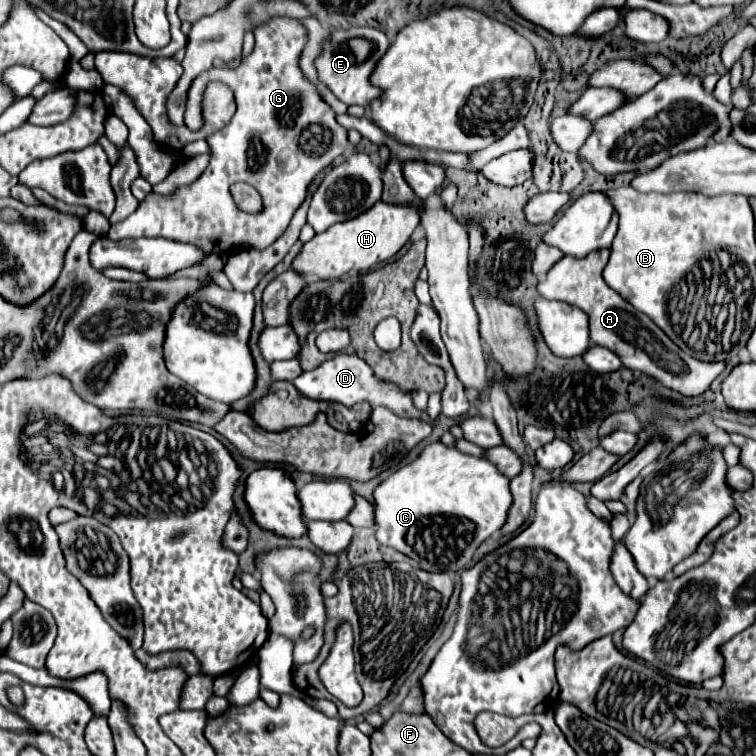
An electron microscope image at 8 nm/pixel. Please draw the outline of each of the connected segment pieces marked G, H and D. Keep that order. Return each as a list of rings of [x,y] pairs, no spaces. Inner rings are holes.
[[[273,18],[267,24],[255,28],[253,34],[255,34],[255,48],[237,70],[217,70],[217,68],[205,70],[205,74],[199,74],[193,80],[193,86],[189,88],[185,118],[201,118],[201,96],[203,96],[203,90],[209,80],[225,82],[233,90],[235,102],[237,102],[237,112],[233,114],[233,120],[223,130],[219,130],[217,134],[211,134],[207,138],[211,160],[209,160],[209,166],[205,168],[205,172],[195,182],[181,186],[171,194],[161,196],[157,192],[151,192],[129,218],[111,226],[111,230],[107,232],[107,238],[125,240],[125,238],[141,238],[141,236],[167,236],[169,240],[189,242],[189,244],[197,246],[203,254],[217,254],[217,256],[233,254],[245,246],[263,250],[263,248],[271,246],[285,232],[295,210],[305,200],[305,190],[307,190],[309,182],[323,168],[327,168],[337,156],[341,156],[347,150],[347,130],[335,122],[335,112],[329,108],[329,104],[325,104],[319,98],[315,86],[311,82],[307,82],[299,70],[299,54],[307,40],[305,28],[293,18]],[[311,124],[321,124],[327,130],[327,142],[329,142],[327,150],[321,148],[323,144],[311,144],[311,146],[317,146],[317,156],[305,154],[301,150],[301,142],[299,142],[301,134]],[[235,182],[245,182],[261,194],[261,198],[263,198],[261,212],[247,214],[243,210],[237,210],[231,190],[229,190]]]
[[[377,202],[365,214],[349,222],[333,224],[329,230],[315,234],[315,238],[303,244],[301,252],[295,256],[291,270],[297,270],[297,274],[301,276],[315,274],[321,280],[339,280],[351,270],[371,270],[379,262],[393,258],[407,244],[419,222],[419,212],[413,206],[393,206]]]
[[[337,354],[329,360],[325,360],[321,366],[317,366],[315,370],[309,372],[301,372],[293,384],[297,386],[297,390],[301,390],[301,394],[305,394],[307,398],[313,400],[327,400],[327,402],[341,402],[345,406],[353,406],[361,400],[367,400],[371,406],[387,406],[393,412],[401,414],[401,416],[409,416],[409,418],[421,418],[425,422],[429,422],[429,416],[425,410],[417,410],[411,402],[411,394],[409,392],[401,392],[395,384],[391,382],[383,382],[379,378],[375,378],[373,370],[369,368],[367,362],[363,362],[357,356],[349,356],[349,354]]]

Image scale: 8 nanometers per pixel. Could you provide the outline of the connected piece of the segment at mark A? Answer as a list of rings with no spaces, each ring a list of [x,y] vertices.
[[[607,248],[593,250],[591,254],[579,260],[573,256],[563,256],[559,262],[553,264],[553,268],[545,274],[545,278],[541,278],[541,282],[537,284],[537,292],[547,300],[561,300],[571,306],[579,306],[589,316],[591,342],[613,350],[621,358],[623,366],[631,370],[641,370],[659,380],[663,386],[669,386],[685,396],[703,394],[711,386],[711,382],[723,372],[727,360],[703,362],[685,354],[643,312],[637,312],[627,300],[623,300],[615,290],[611,290],[605,284],[605,280],[601,278],[601,270],[605,268],[607,260],[609,260]]]

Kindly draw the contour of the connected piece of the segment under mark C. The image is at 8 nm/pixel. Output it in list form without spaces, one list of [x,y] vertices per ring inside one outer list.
[[[441,442],[427,444],[413,462],[395,470],[375,488],[373,498],[377,540],[407,554],[427,572],[463,570],[471,562],[479,544],[505,524],[511,506],[509,480],[493,464],[485,462],[485,458],[463,454],[455,446],[445,446]]]

